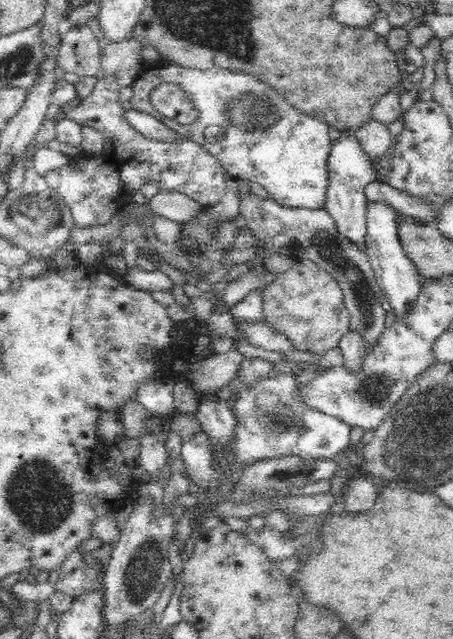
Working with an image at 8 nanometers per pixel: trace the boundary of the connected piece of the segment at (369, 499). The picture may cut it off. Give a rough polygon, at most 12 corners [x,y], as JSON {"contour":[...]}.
{"contour":[[365,473],[349,480],[345,509],[361,513],[379,499],[380,483]]}

